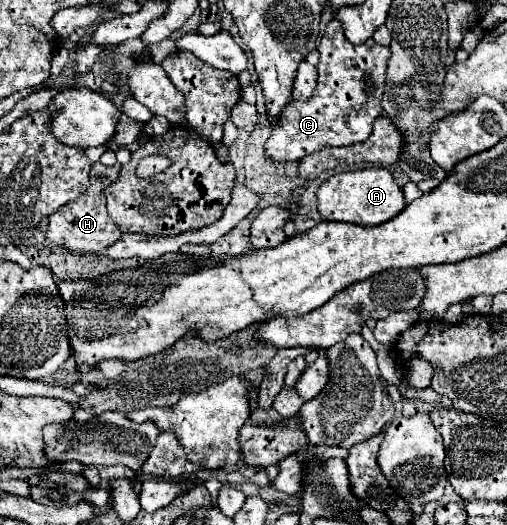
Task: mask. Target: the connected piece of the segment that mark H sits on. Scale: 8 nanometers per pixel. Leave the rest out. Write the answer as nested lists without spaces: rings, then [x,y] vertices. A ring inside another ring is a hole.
[[[102,163],[92,165],[88,191],[82,193],[76,201],[62,205],[56,213],[48,217],[48,229],[46,229],[46,239],[44,239],[44,245],[48,249],[62,249],[66,253],[78,253],[78,255],[94,255],[94,253],[98,255],[120,239],[122,233],[108,217],[106,197],[104,197],[104,189],[116,181],[116,177],[120,175],[120,169],[122,169],[120,163],[112,167],[106,167]]]

